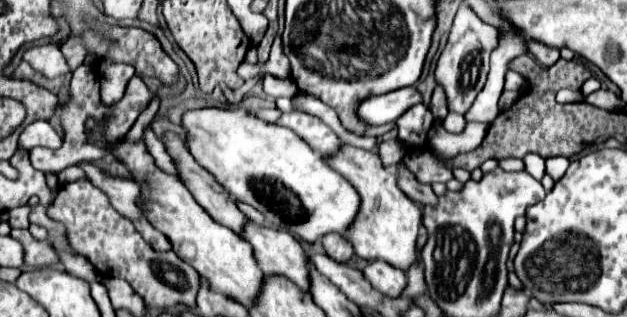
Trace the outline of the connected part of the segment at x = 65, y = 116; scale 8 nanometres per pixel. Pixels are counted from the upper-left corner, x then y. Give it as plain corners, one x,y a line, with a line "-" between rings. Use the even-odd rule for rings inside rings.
78,67
72,73
70,95
72,95
72,99
70,99
70,103
64,105
64,111
62,111
62,125
66,129
64,147
56,149
56,151
36,147
30,151
32,167
36,167
44,173
46,171
62,171
80,161
94,161
94,159
102,159
102,157
110,155
112,147
128,133
128,129
134,125
136,117
156,99
156,93
152,93
146,87
146,83
138,75
134,75
130,79
120,103
116,103
112,107
104,107
104,103
100,101
98,75
96,75
96,71
92,71
92,67
-
100,139
104,139
106,145
98,145

